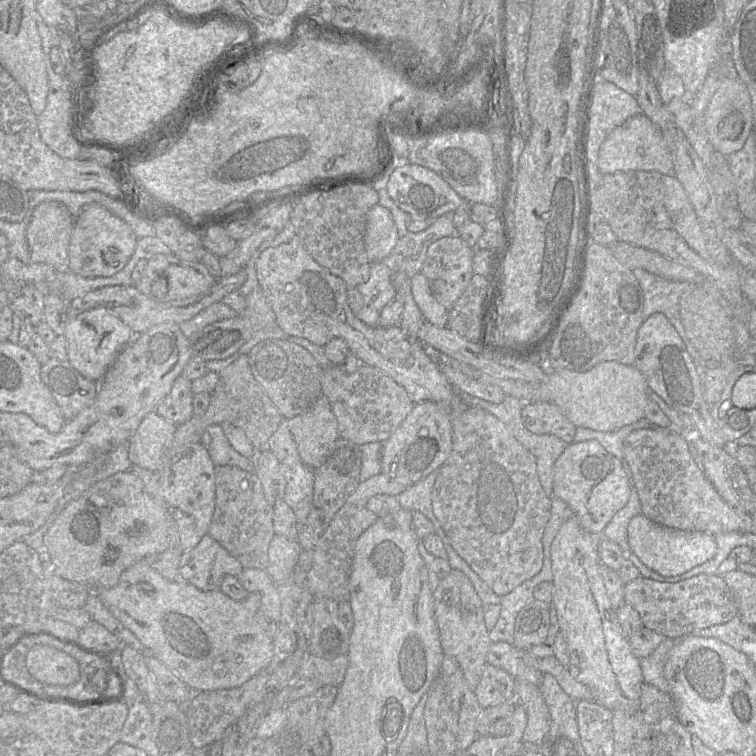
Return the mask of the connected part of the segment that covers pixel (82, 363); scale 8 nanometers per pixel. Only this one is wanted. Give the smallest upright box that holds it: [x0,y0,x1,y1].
[63,306,135,382]

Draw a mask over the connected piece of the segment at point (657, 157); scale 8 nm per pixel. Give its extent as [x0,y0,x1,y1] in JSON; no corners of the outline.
[597,113,674,175]

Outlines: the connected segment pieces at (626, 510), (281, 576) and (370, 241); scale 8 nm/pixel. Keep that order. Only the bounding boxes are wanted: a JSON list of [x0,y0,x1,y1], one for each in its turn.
[[603,474,642,557],[265,535,301,584],[364,203,398,262]]

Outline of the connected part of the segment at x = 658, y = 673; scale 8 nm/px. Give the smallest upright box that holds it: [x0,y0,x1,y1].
[640,639,677,692]

